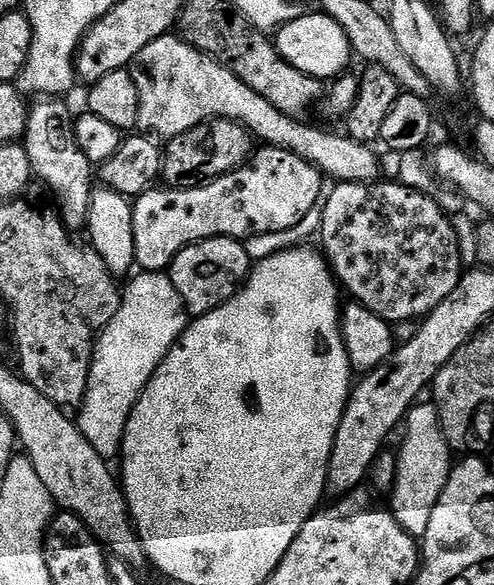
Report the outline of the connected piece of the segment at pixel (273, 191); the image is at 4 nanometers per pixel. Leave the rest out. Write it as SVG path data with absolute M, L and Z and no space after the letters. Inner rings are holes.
M261 145L250 154L248 160L215 179L200 185L186 185L180 189L150 189L136 196L132 204L134 217L134 245L136 266L141 271L165 271L174 257L192 243L201 243L204 239L240 239L248 241L252 235L279 233L299 225L311 209L318 206L322 196L323 176L316 167L312 167L295 153L287 153L278 147Z

